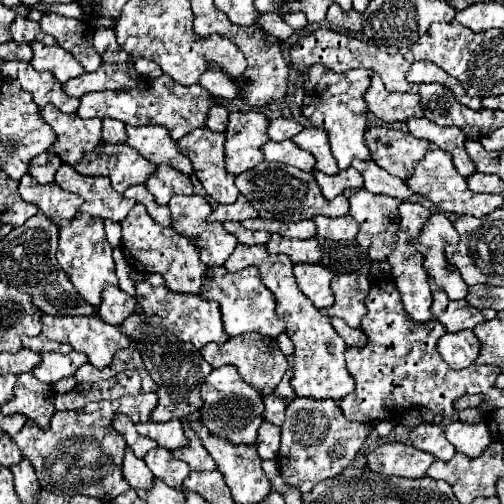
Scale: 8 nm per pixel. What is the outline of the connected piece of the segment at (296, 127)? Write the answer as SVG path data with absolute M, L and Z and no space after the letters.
M277 118L271 122L269 126L269 138L275 140L275 142L281 142L281 140L291 140L295 134L299 134L303 130L301 124L293 122L293 120L285 120L285 118Z

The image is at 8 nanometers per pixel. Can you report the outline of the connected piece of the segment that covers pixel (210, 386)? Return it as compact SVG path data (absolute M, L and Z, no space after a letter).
M221 366L211 370L211 374L205 378L201 386L201 400L203 408L199 410L199 422L213 434L219 436L231 444L245 444L253 446L257 438L257 430L261 426L263 418L263 400L257 390L253 390L237 372L233 366Z

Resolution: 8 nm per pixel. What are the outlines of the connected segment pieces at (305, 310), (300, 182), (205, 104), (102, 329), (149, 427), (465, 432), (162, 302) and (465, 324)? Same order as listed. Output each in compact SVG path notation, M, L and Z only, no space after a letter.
M241 246L233 250L233 254L227 258L223 264L227 272L237 272L247 266L255 266L261 272L263 284L275 294L277 300L277 316L287 324L287 336L295 344L295 354L293 354L293 370L295 376L291 380L291 386L295 388L297 396L307 396L307 398L317 398L317 400L343 400L349 392L353 392L353 378L345 368L345 340L335 332L331 326L329 316L321 314L319 308L313 306L313 302L299 290L295 276L293 276L293 262L285 254L269 254L265 246Z
M261 162L255 172L243 172L235 180L239 192L259 210L261 218L281 220L281 222L299 222L313 216L345 216L349 214L349 200L337 196L335 200L325 200L313 172L301 172L285 164Z
M159 76L155 80L141 82L143 86L137 88L137 92L91 92L89 96L81 98L81 106L77 110L79 118L115 118L123 124L131 126L145 126L145 124L159 124L165 126L171 134L171 138L177 142L185 134L189 134L193 128L199 128L205 124L205 112L213 104L215 96L211 96L205 88L199 84L195 86L181 86L173 84L171 76Z
M97 314L95 316L43 316L43 334L51 340L71 344L73 350L85 352L89 362L93 362L97 368L109 366L115 352L131 344L131 340L117 326L105 324Z
M169 420L169 422L145 422L145 424L137 424L137 430L143 436L153 438L159 446L165 446L167 450L175 450L175 448L183 448L185 444L189 444L183 428L181 428L181 420Z
M453 420L451 424L445 426L445 436L455 446L457 452L471 456L471 458L481 456L481 452L491 442L487 422L467 424L467 422L461 422L461 420Z
M141 280L141 284L135 284L137 288L137 302L145 308L143 312L147 316L159 316L163 326L173 332L177 336L177 340L181 342L189 342L195 348L203 348L209 342L215 344L225 344L229 340L227 332L223 330L223 322L221 322L221 312L219 312L219 304L213 300L205 300L201 296L195 294L181 294L181 292L171 292L167 286L151 286L149 282Z
M441 290L433 292L431 312L449 332L475 328L477 324L481 324L485 320L483 312L469 306L467 300L449 300L445 296L445 292L441 292Z

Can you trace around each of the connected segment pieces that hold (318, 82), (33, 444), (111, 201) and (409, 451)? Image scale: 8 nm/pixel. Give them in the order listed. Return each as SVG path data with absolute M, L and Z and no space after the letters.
M313 66L305 74L305 98L303 98L303 114L313 126L325 130L329 134L331 152L337 158L339 170L347 170L353 160L373 160L369 148L365 146L363 134L367 124L367 108L363 94L369 88L369 72L365 68L351 70L351 74L335 74L323 66Z
M89 402L83 410L55 412L49 430L41 430L37 424L29 422L13 434L11 440L33 464L43 490L57 494L87 494L109 502L129 490L121 474L125 438L111 426L113 416L115 410L111 402Z
M63 164L57 170L55 182L69 192L75 192L79 196L83 196L83 204L79 208L79 212L87 212L91 216L101 216L103 220L113 220L113 222L121 222L129 210L135 206L135 200L127 200L125 196L121 196L119 192L115 192L109 184L109 180L105 180L103 176L83 176L79 172L75 172L75 168L69 168L67 164Z
M403 442L381 444L367 456L367 466L383 476L421 478L435 462L435 456Z

